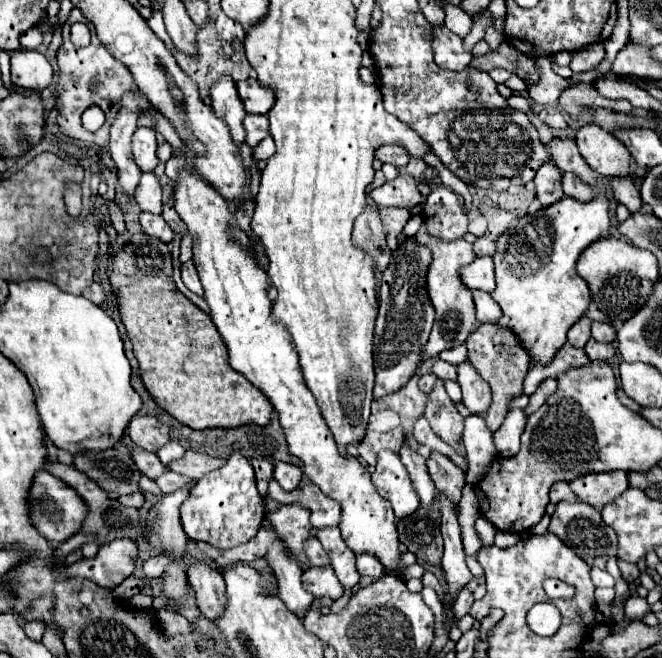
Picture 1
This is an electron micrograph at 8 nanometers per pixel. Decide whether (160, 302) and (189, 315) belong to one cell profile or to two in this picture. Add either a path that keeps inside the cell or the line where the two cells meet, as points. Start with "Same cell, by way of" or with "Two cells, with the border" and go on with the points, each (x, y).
Same cell, by way of (179, 299)

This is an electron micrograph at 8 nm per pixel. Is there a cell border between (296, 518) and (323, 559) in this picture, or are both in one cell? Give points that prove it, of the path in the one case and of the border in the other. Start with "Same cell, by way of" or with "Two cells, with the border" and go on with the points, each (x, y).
Two cells, with the border (310, 567), (309, 561), (307, 560), (305, 554), (304, 543), (310, 535), (314, 534)

